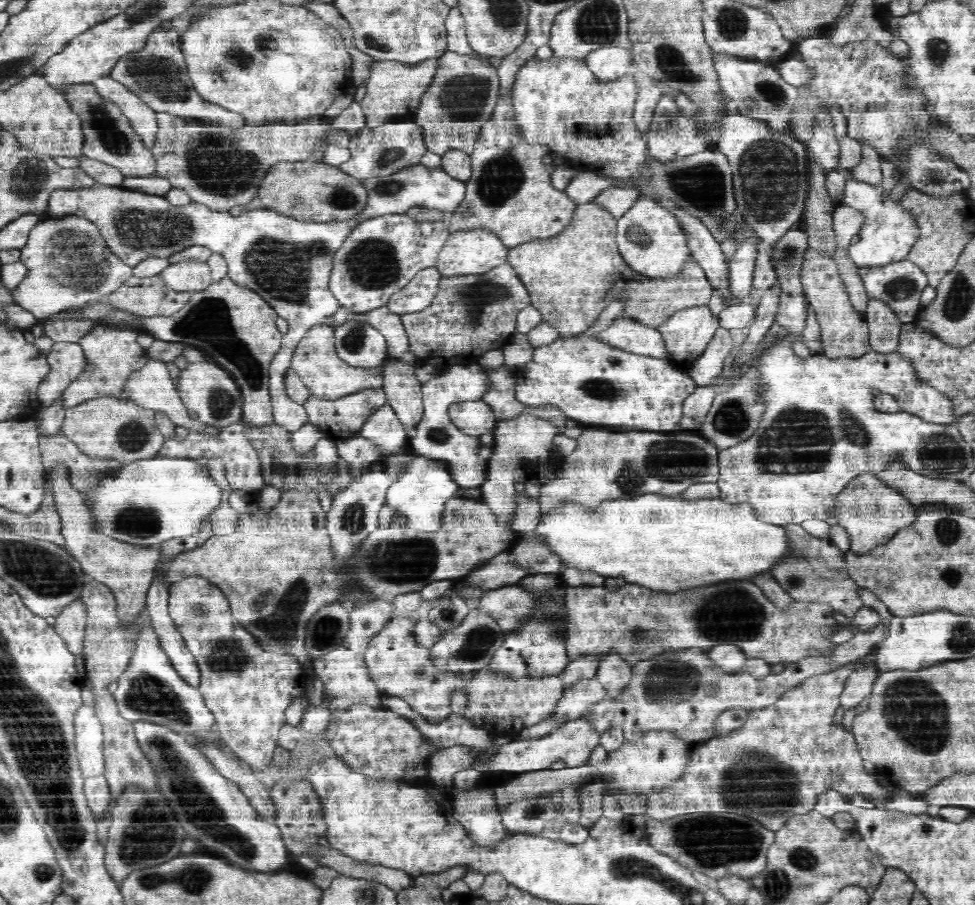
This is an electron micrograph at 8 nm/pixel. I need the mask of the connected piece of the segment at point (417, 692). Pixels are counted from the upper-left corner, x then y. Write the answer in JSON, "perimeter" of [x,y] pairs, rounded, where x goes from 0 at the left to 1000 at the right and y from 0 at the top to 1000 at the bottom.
{"perimeter":[[[402,681],[379,706],[377,716],[372,720],[372,730],[386,762],[412,771],[428,791],[443,801],[451,800],[466,789],[461,780],[464,761],[476,761],[476,750],[483,746],[464,747],[441,738],[438,717],[425,714],[424,688],[418,681]]]}

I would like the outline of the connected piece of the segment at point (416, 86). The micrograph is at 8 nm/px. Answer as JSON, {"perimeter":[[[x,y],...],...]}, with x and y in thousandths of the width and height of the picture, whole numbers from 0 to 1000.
{"perimeter":[[[447,65],[426,72],[416,72],[410,67],[384,67],[376,80],[375,103],[368,114],[375,127],[375,137],[387,138],[415,126],[423,128],[431,105],[445,84],[446,73]]]}

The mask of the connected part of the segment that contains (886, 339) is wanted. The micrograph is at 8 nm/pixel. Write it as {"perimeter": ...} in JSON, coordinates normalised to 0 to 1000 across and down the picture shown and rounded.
{"perimeter":[[[889,326],[887,346],[893,389],[898,391],[920,390],[922,367],[927,355],[923,352],[919,343],[915,341],[915,337],[911,334]]]}

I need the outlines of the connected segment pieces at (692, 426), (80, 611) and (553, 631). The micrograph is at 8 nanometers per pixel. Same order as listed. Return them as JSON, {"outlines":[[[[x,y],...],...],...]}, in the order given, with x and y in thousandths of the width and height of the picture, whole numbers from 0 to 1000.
{"outlines":[[[[732,425],[715,428],[714,431],[702,442],[699,475],[716,475],[729,452],[734,436],[737,434],[738,430]]],[[[82,663],[74,665],[56,682],[54,692],[69,710],[74,723],[83,723],[86,709],[88,675]]],[[[576,643],[546,656],[541,677],[529,693],[516,697],[517,707],[509,717],[503,735],[523,746],[574,746],[584,733],[582,708],[583,666]]]]}

